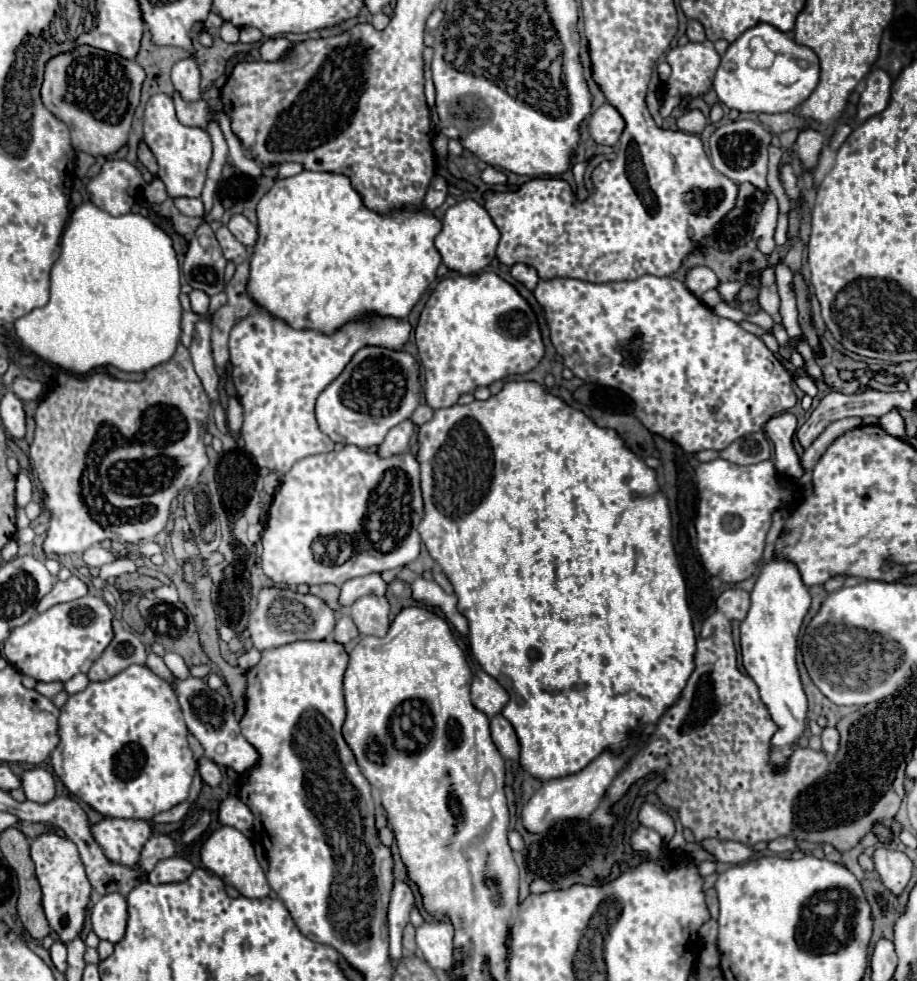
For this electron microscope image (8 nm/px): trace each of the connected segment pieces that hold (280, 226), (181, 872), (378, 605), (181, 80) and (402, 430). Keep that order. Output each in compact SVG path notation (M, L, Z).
M301 171L295 177L275 181L275 185L271 187L271 191L257 203L257 219L259 219L259 223L257 223L259 233L257 233L257 243L255 243L253 253L251 253L251 259L249 259L247 295L251 295L251 299L261 309L267 309L267 313L271 317L283 319L293 329L313 329L313 331L323 331L325 335L331 335L339 327L343 327L343 323L349 323L351 319L359 319L359 315L367 315L367 313L391 315L395 319L405 319L409 315L409 311L413 309L413 305L419 301L419 297L427 291L429 283L435 281L437 267L441 263L441 255L437 253L437 249L433 245L437 233L441 231L441 221L439 219L435 219L429 211L425 211L425 207L407 209L407 211L393 211L389 215L379 215L375 211L369 211L363 205L359 193L351 187L349 179L345 175L337 175L337 173Z
M169 857L155 865L155 869L147 875L147 881L153 885L159 883L177 883L185 881L193 871L193 865L185 857Z
M367 595L357 599L351 609L349 615L353 619L353 623L357 625L361 635L375 635L375 637L383 637L389 629L389 603L385 597L377 597L377 595Z
M193 57L183 59L179 63L173 65L171 71L171 81L175 91L185 99L185 101L197 101L201 97L201 73L199 73L199 65Z
M407 419L407 421L403 421L397 427L393 427L387 433L385 441L377 447L377 455L387 457L387 455L399 455L399 453L407 451L407 445L409 445L411 435L413 435L413 423Z

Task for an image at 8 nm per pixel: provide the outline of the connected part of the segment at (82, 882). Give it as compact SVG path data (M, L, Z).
M47 831L31 841L31 859L35 863L35 873L41 885L41 905L47 917L47 923L53 931L59 933L63 943L73 941L85 923L89 899L93 893L93 887L85 875L85 867L79 859L79 851L71 839L61 837L53 831Z

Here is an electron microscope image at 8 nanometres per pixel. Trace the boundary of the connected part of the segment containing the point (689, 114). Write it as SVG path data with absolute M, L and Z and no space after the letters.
M685 111L679 119L677 119L677 127L681 131L687 131L687 133L701 133L703 127L707 125L707 119L703 117L701 111Z

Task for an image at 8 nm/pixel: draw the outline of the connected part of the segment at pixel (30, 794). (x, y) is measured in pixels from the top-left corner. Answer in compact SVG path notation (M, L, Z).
M43 767L23 769L19 773L19 779L21 779L21 789L29 801L47 803L55 797L55 781L47 769Z

